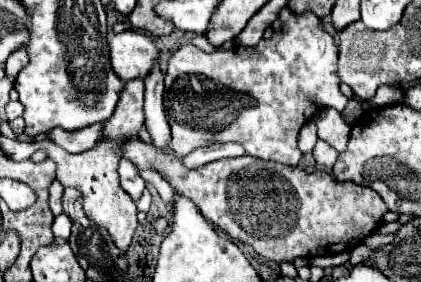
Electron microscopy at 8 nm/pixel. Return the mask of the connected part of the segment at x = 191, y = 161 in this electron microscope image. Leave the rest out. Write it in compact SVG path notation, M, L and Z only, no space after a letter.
M233 142L231 144L211 144L201 150L193 150L193 154L187 154L181 162L187 168L199 168L203 164L209 164L209 162L215 162L221 158L235 158L235 156L243 156L243 154L245 154L245 148L237 146Z

